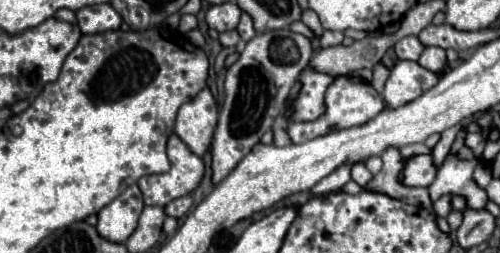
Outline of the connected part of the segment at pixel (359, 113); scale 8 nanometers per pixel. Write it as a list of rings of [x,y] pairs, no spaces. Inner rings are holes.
[[[336,77],[332,81],[332,85],[328,87],[328,91],[326,91],[324,113],[316,121],[292,121],[286,131],[292,139],[292,143],[302,143],[302,141],[310,141],[312,137],[328,135],[328,133],[334,133],[334,131],[340,131],[340,129],[346,129],[346,127],[364,125],[370,119],[374,119],[382,109],[384,109],[384,101],[374,91],[374,87],[370,83],[350,81],[348,77]]]

